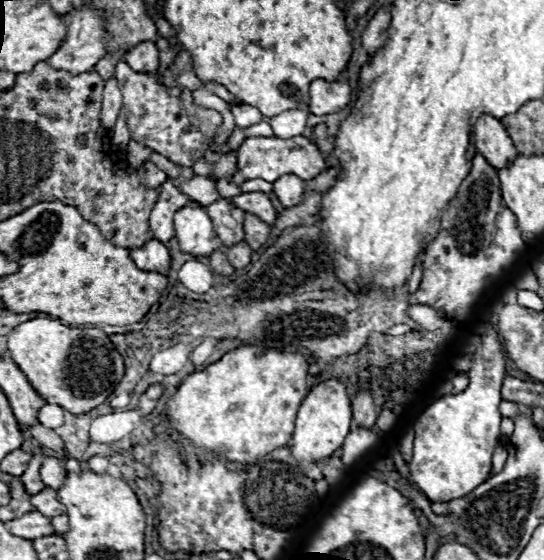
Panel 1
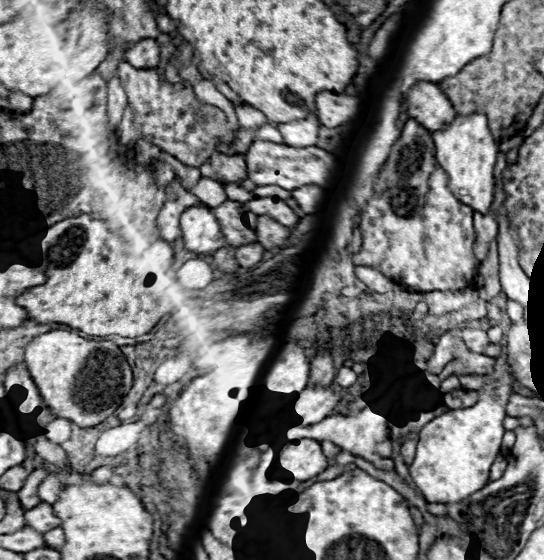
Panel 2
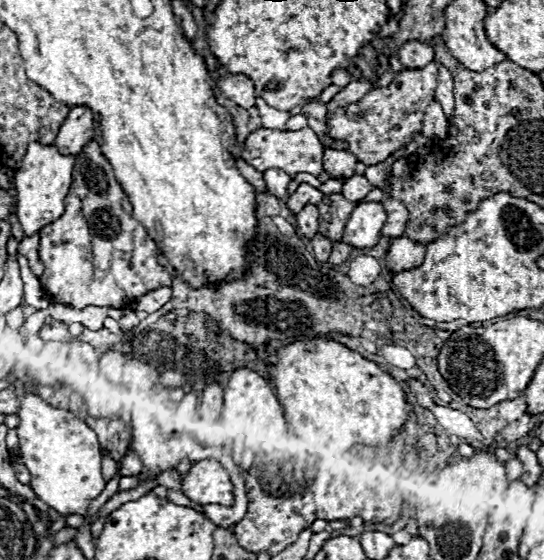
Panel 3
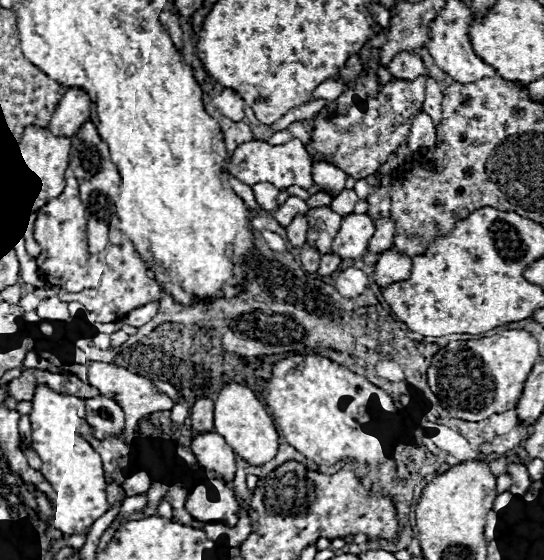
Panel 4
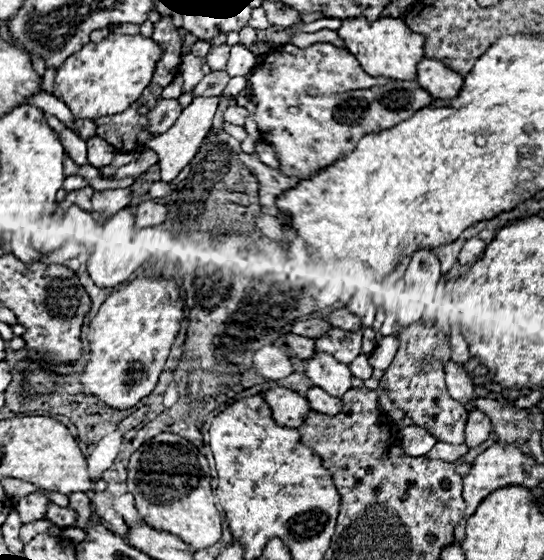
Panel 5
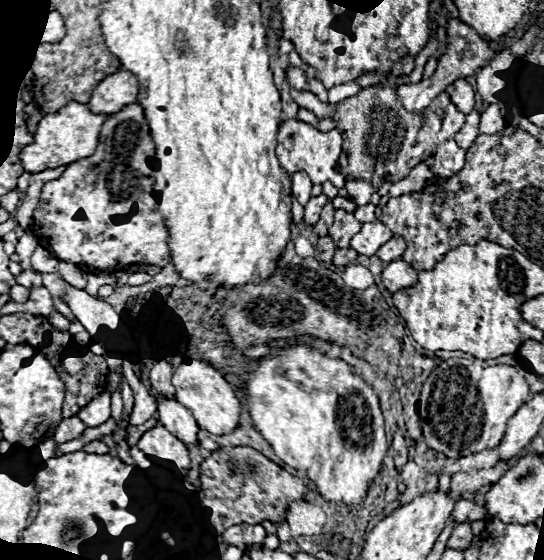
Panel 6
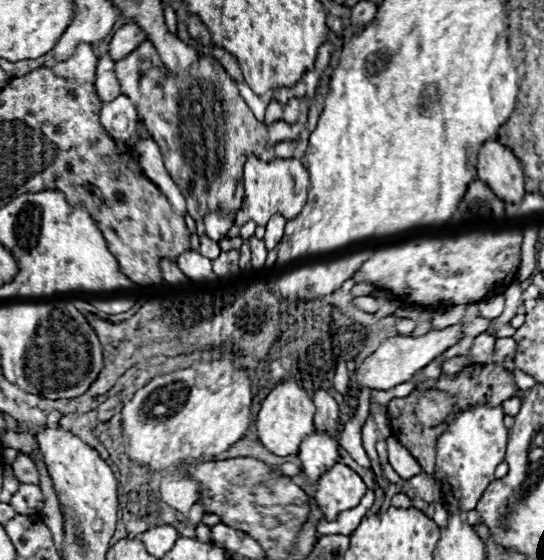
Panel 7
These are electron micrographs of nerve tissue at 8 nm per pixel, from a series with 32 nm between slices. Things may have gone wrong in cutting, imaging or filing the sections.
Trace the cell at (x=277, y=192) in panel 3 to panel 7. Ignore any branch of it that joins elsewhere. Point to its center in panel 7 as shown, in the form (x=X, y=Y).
(x=275, y=230)

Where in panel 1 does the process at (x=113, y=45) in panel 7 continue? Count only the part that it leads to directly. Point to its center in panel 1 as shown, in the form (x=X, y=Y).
(x=146, y=59)

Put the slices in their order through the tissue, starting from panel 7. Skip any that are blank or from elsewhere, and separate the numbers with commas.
7, 6, 5, 4, 3, 2, 1

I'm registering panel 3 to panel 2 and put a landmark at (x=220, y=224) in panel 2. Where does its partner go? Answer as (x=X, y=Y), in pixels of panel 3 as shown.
(x=346, y=219)

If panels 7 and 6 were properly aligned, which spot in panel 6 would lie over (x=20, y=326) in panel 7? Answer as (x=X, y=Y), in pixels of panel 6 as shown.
(x=494, y=393)

